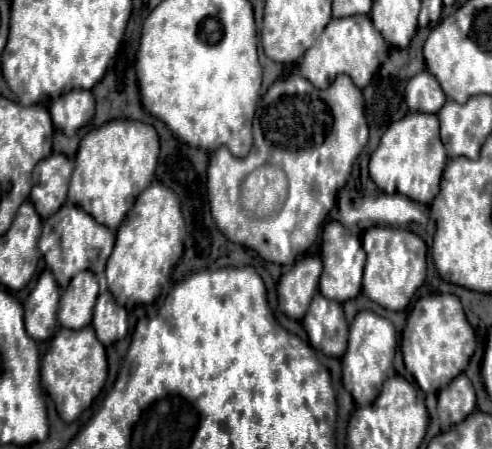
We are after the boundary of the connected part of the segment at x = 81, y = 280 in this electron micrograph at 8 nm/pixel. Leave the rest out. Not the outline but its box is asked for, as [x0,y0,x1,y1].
[59,270,99,330]

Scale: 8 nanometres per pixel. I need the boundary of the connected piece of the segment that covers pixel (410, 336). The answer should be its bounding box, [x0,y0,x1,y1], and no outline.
[401,294,475,392]

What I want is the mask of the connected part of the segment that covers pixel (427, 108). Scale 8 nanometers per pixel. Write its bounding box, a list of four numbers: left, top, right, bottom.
[405,70,447,114]

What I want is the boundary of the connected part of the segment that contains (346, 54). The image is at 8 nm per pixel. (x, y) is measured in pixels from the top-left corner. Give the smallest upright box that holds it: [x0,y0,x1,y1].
[299,16,389,90]

